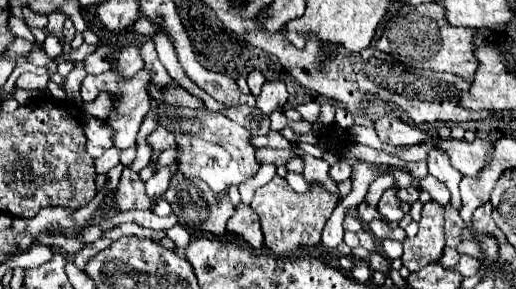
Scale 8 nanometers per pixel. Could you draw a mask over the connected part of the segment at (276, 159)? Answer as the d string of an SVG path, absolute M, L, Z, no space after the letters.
M265 146L265 148L255 148L255 150L257 150L259 164L273 164L277 168L279 166L287 166L287 162L291 158L295 158L293 150L289 150L289 148L281 150L281 148L269 148L269 146Z

